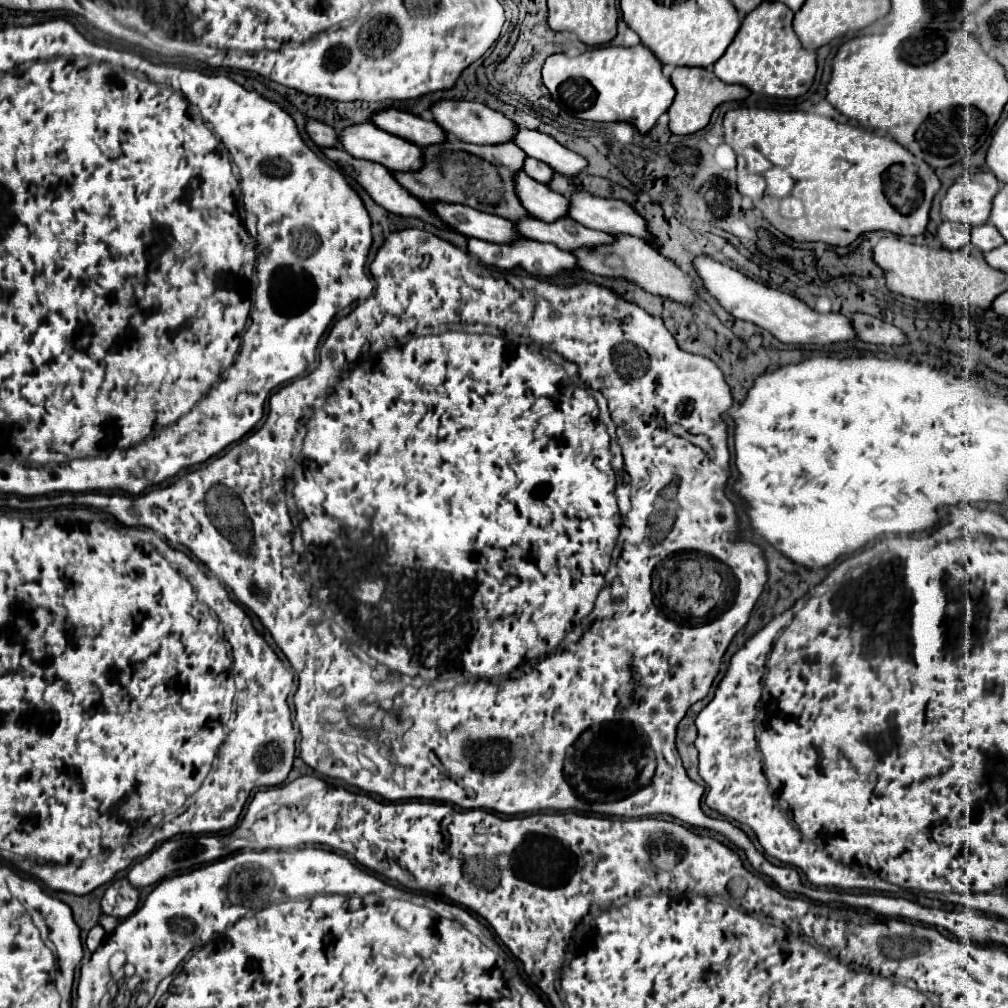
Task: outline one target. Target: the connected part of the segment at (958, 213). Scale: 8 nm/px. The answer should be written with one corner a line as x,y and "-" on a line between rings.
966,172
942,198
942,216
962,222
968,228
986,224
990,218
992,198
1000,190
1000,182
992,172

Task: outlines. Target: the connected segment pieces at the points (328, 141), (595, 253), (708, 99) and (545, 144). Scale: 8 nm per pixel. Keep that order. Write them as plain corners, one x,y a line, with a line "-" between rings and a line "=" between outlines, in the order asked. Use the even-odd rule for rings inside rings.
306,118
306,134
312,138
312,142
316,146
336,146
336,142
338,142
334,128
330,128
314,118
=
616,234
612,244
602,244
596,250
584,250
578,248
572,252
578,260
578,266
582,266
584,270
598,274
598,276
614,276
614,278
626,278
626,280
634,280
634,284
640,284
642,288
646,288
652,294
660,294
666,298
674,298
682,304
698,304
700,300
696,298
694,290
690,288
692,280
680,270
676,268
670,260
666,260
664,256
660,256
658,252
654,252
654,248
650,248
646,242
642,242
640,238
634,236
622,236
=
676,66
672,76
670,76
674,88
676,88
676,98
672,106
668,108
670,116
670,132
672,134
692,134
702,130
710,122
710,114
714,108
722,102
730,100
746,100
750,96
750,90
746,86
730,86
724,84
722,80
716,78
712,68
698,68
698,66
=
518,128
514,134
514,144
518,148
522,148
528,156
546,162
548,166
552,166
554,170
558,170
566,176
574,176
578,172
584,172
584,168
586,168
586,160
580,154
560,146
548,134

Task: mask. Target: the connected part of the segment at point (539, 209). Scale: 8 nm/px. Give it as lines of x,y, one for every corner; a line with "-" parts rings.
518,170
514,174
514,192
526,212
538,216
538,220
558,220
558,216
566,216
568,200
546,188
546,184
532,180
526,172

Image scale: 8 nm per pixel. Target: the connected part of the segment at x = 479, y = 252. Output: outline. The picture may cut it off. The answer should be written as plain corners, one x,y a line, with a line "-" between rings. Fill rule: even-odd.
468,238
468,252
474,254
476,258
480,258
484,264
490,266
498,266
504,270
512,270
512,268
522,268
532,276
554,276
560,270
572,270
576,268
576,260
570,252
564,252
552,244
544,244
538,240
530,240
530,238
516,238
510,244
494,244
494,242
486,242
486,240
478,240
478,238

